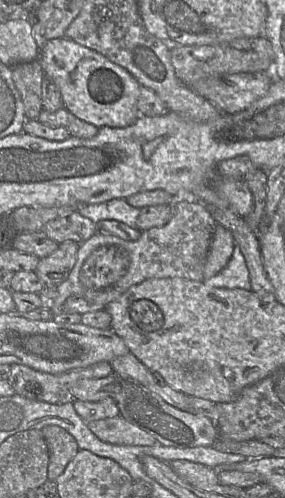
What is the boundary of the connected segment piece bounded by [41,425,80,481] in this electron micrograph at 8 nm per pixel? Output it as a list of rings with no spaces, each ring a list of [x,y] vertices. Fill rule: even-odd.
[[[57,425],[41,430],[49,450],[48,480],[55,481],[80,449],[76,439]]]

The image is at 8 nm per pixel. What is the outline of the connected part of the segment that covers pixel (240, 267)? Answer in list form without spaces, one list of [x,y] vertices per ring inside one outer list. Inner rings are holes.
[[[237,244],[226,267],[215,276],[204,280],[204,282],[216,288],[252,290],[246,261]]]

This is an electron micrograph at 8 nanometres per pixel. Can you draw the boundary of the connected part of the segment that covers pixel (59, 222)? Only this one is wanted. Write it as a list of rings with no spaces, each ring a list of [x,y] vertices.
[[[74,211],[68,216],[50,221],[42,231],[58,244],[66,241],[82,244],[96,234],[97,226],[92,220]]]

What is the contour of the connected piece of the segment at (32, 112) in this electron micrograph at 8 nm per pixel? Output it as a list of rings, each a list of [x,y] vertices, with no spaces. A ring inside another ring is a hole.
[[[38,61],[20,63],[11,68],[12,79],[21,95],[28,120],[36,119],[42,110],[43,69]]]

